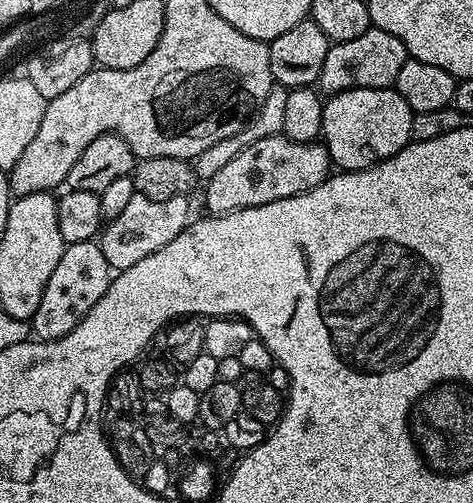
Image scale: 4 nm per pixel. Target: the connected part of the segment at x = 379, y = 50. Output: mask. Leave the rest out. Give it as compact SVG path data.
M372 25L352 41L331 45L328 49L328 57L324 57L324 69L320 69L317 86L330 95L357 87L368 89L394 87L407 58L400 37L392 37L392 33L384 33L384 29Z

